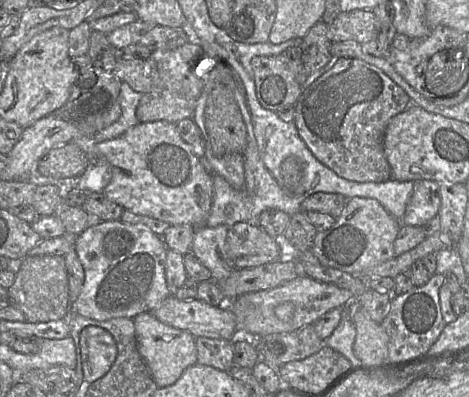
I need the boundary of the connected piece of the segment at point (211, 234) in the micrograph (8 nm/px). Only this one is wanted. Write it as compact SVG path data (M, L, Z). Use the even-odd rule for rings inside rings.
M226 225L196 228L190 251L211 272L211 280L217 284L227 279L235 269L226 261L228 228Z

